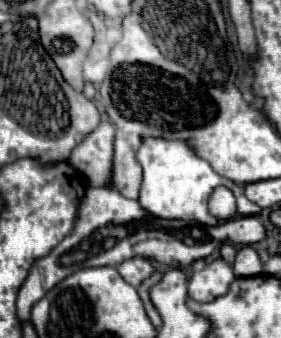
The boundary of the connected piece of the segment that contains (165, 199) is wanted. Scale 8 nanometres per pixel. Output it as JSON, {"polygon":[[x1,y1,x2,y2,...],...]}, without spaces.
{"polygon":[[144,139,138,161,144,169,144,181,140,189,140,205,144,211,152,213,160,219,206,219,206,225,216,225,218,219,208,211,208,199,212,191,220,185,228,187,236,197,236,211,238,215,258,215,260,207,248,201,244,189,230,179,220,177,204,159,196,157,196,153,180,143,180,141,166,141,166,139]]}

